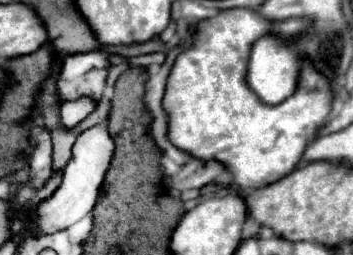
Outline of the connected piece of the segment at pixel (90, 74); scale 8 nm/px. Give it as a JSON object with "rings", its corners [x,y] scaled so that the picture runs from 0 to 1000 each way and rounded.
{"rings":[[[235,208],[235,224],[190,224],[161,318],[167,380],[178,396],[224,388],[235,373],[286,388],[303,271],[303,208]]]}

